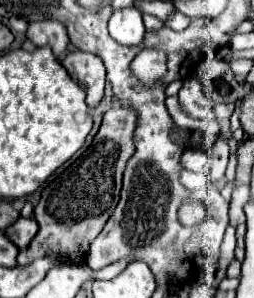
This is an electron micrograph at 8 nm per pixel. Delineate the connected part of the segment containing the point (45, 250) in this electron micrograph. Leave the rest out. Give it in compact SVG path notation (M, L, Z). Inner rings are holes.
M129 107L111 109L103 115L103 123L93 137L91 147L75 159L69 167L55 173L45 189L41 191L41 199L33 211L35 221L39 223L39 233L31 241L31 245L17 255L19 265L29 265L39 257L55 255L65 263L85 261L89 245L105 227L107 219L113 215L113 209L119 201L121 177L127 159L135 151L133 147L133 129L137 125L135 111Z

